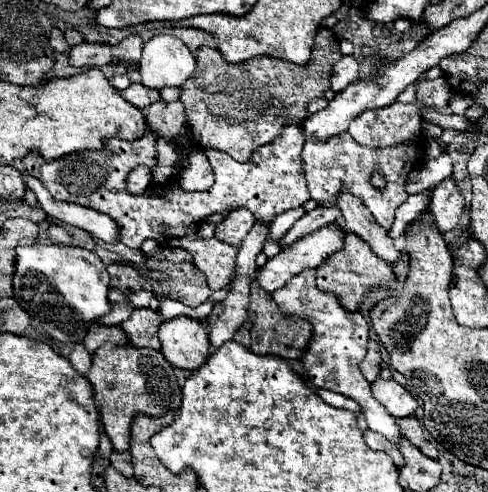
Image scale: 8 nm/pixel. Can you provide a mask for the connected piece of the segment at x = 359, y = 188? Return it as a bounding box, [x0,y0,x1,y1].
[303,133,421,229]

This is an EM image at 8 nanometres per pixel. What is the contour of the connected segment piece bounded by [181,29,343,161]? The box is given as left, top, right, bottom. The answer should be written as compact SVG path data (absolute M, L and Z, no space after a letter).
M319 29L311 59L305 65L293 65L281 59L253 59L249 63L231 63L221 55L221 51L211 47L199 47L197 69L193 77L181 87L181 101L187 107L185 119L191 125L195 141L201 147L217 147L219 151L229 153L235 161L249 161L257 147L273 141L281 133L281 127L293 121L303 121L307 117L309 101L323 97L323 93L329 89L331 67L341 57L343 55L339 51L339 39L333 35L331 29Z

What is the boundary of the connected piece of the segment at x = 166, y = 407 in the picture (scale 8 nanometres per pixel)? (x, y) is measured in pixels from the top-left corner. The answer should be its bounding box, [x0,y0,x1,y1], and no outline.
[87,343,181,451]

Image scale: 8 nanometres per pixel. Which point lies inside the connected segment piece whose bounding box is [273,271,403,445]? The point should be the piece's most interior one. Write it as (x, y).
(339, 343)

